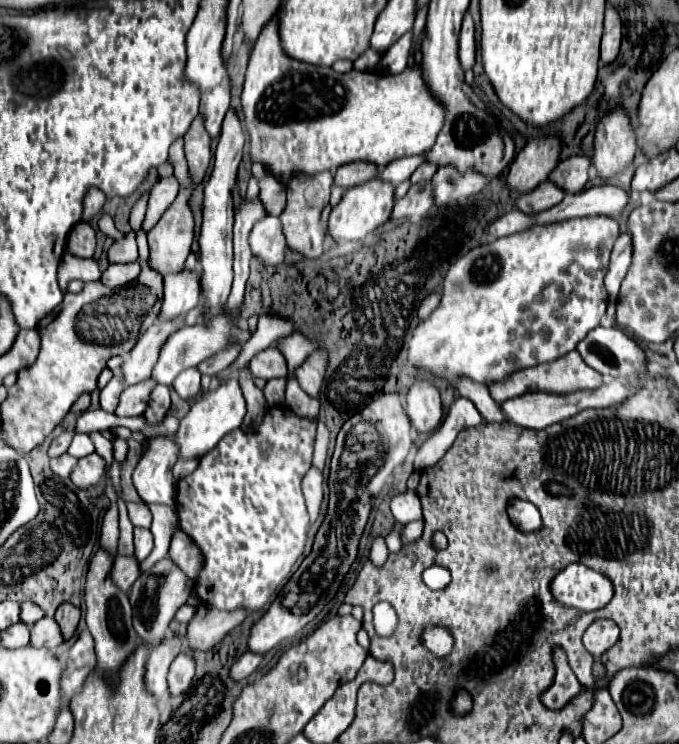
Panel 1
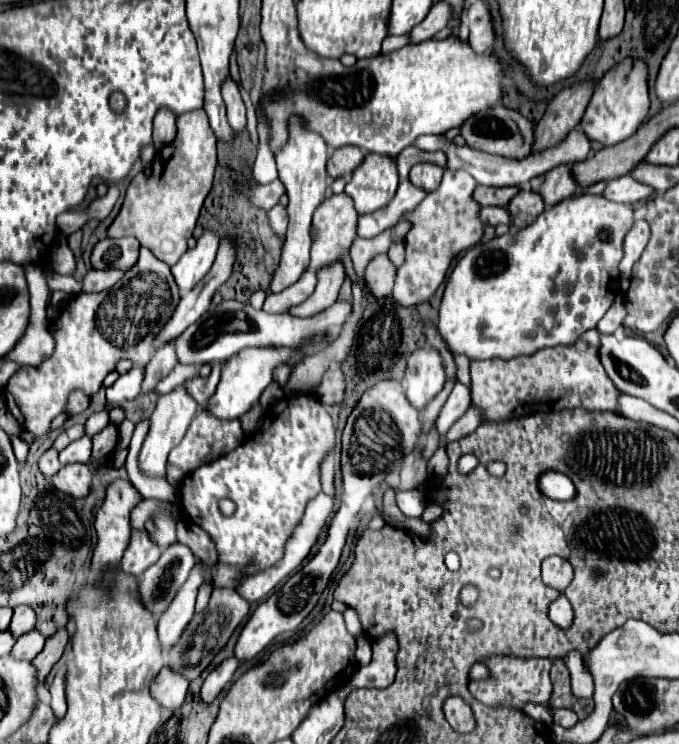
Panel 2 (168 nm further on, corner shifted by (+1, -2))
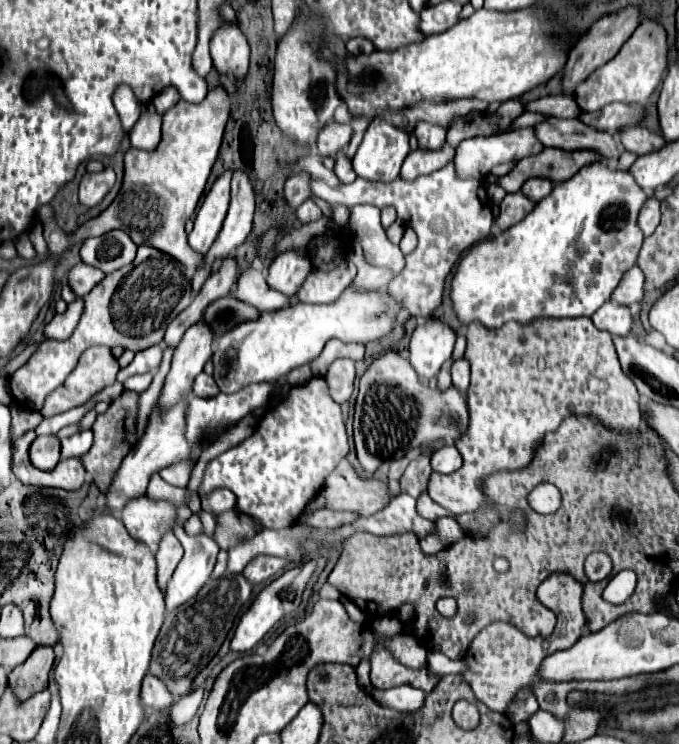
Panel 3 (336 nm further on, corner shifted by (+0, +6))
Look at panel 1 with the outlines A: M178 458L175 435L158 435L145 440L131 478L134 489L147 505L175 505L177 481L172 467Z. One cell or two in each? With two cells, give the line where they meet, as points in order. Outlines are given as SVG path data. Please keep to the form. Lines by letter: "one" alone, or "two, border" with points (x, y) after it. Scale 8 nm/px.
A: one

